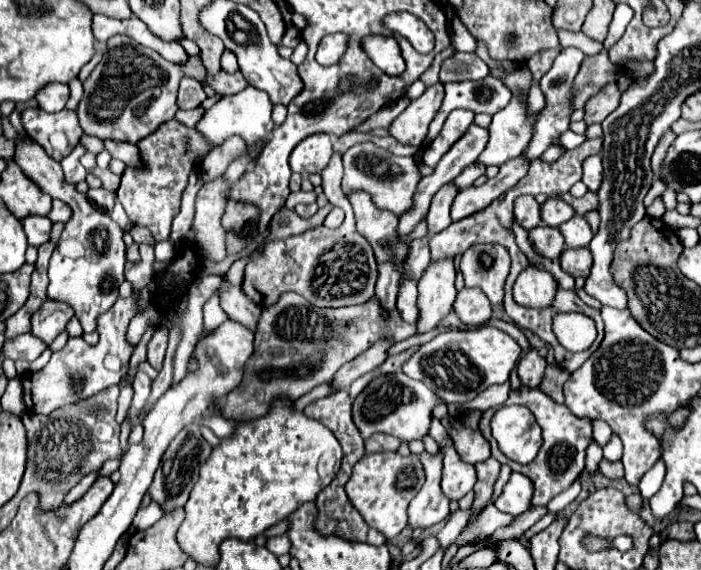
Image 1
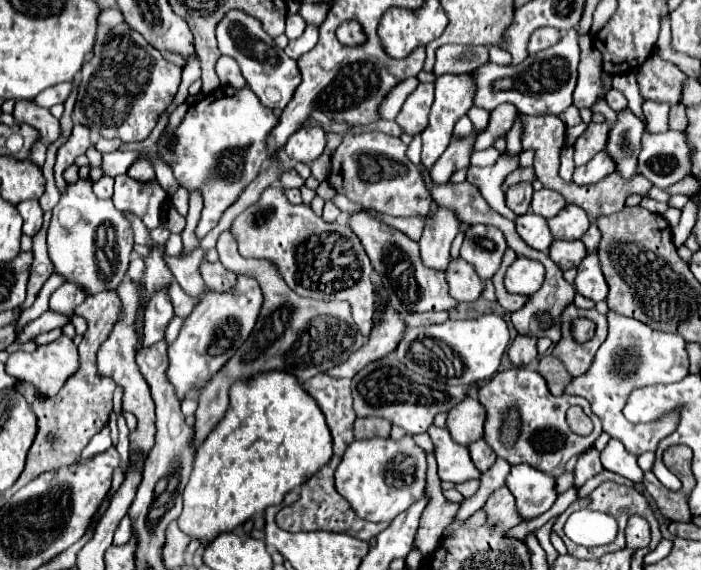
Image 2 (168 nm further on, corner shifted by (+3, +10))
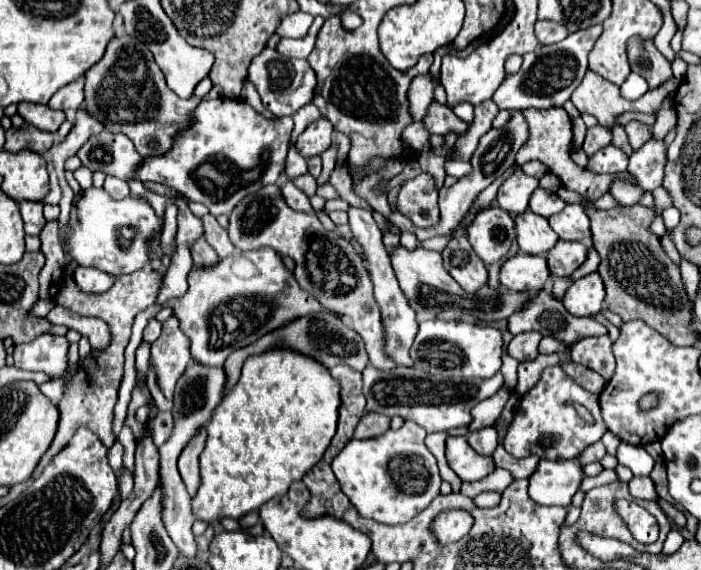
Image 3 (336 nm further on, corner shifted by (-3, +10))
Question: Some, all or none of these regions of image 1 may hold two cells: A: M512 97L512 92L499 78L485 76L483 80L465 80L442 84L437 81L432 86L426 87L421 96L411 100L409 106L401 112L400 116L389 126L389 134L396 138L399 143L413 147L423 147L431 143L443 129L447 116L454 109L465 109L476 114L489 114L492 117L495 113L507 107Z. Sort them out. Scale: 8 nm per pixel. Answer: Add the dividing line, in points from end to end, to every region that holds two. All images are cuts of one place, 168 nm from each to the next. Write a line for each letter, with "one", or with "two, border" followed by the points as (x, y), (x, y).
A: two, border (444, 85), (440, 106), (427, 127), (425, 143)

